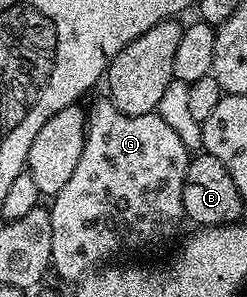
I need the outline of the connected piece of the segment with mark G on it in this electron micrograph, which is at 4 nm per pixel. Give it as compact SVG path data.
M101 97L96 104L86 111L86 126L84 129L84 144L82 145L82 157L78 157L78 165L74 169L74 173L70 177L70 181L66 181L66 185L62 185L62 189L51 200L50 203L50 249L52 250L51 270L57 271L64 279L73 279L79 281L85 275L97 270L101 265L107 264L115 257L119 251L136 251L139 247L148 247L151 243L160 243L163 239L172 239L180 231L180 222L185 222L184 206L182 205L182 185L186 181L186 169L190 158L190 149L180 137L178 133L174 133L174 129L170 129L170 125L166 125L166 121L162 121L162 117L158 113L151 115L127 115L122 113L112 104L111 99Z

